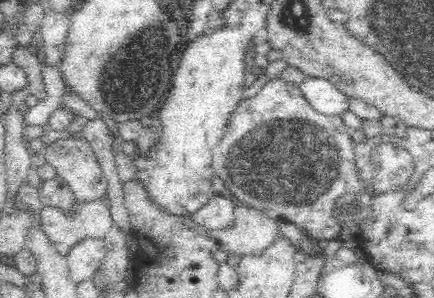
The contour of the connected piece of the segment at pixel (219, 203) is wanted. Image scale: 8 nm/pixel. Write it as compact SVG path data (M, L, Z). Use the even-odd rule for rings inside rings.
M215 194L196 216L194 222L210 231L221 231L236 224L236 202Z

